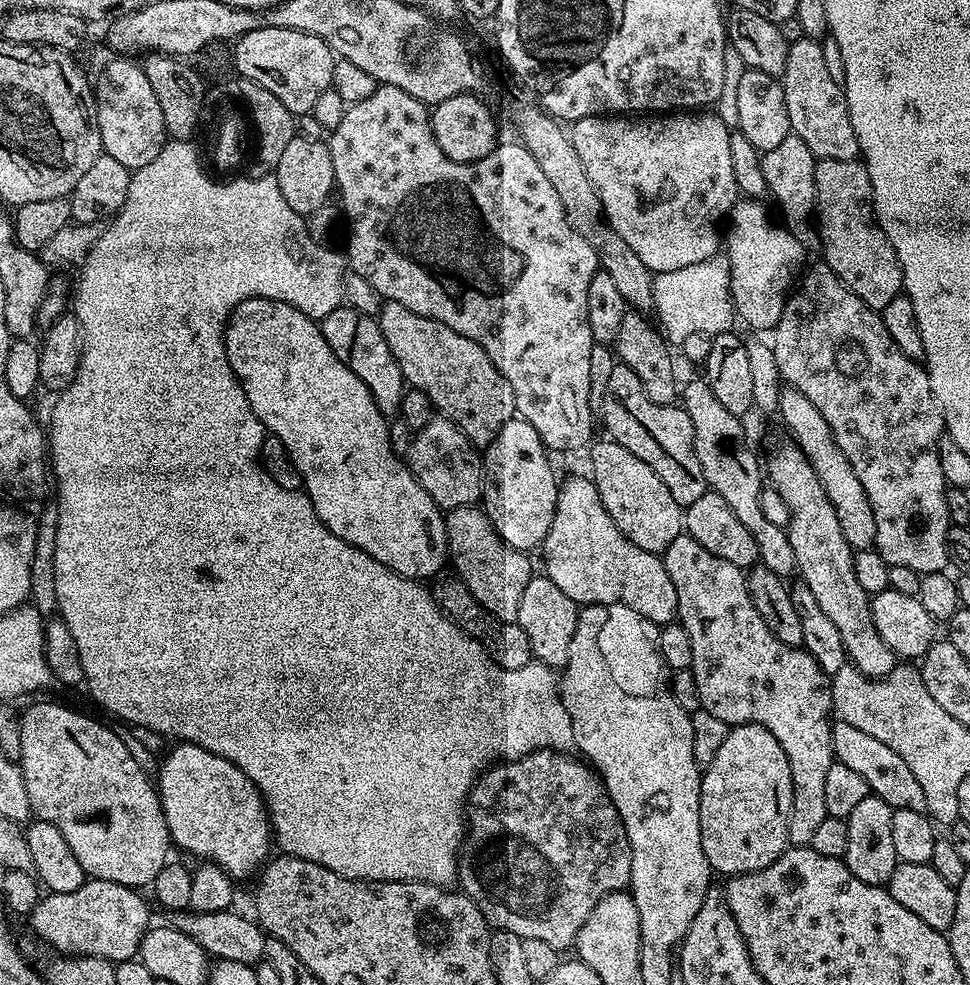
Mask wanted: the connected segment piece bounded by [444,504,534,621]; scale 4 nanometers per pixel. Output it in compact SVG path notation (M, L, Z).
M467 504L447 509L444 529L448 539L448 560L456 575L466 582L470 594L474 594L478 603L498 619L515 621L522 590L526 590L526 582L530 582L534 575L528 561L529 553L511 548L494 530L480 506Z

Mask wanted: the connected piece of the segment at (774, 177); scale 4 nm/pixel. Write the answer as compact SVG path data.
M788 135L782 138L774 150L763 153L760 157L762 162L762 175L765 178L767 195L776 199L780 207L782 223L805 250L816 250L820 247L820 229L816 227L816 183L814 182L814 170L816 169L816 156L802 142L802 138Z

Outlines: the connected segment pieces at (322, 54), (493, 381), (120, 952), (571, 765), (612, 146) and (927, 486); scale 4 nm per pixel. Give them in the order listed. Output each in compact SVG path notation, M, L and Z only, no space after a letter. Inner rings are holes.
M263 26L250 30L235 41L234 55L237 73L243 79L270 90L270 94L274 94L274 98L278 98L278 102L293 114L311 113L314 102L332 87L337 61L332 47L314 34Z
M384 300L378 319L382 338L386 338L386 346L390 346L390 354L394 354L394 362L398 362L405 381L422 390L430 398L433 409L453 420L477 450L487 448L501 426L517 415L510 382L502 378L478 342L462 338L462 334L434 318L406 310L402 302Z
M85 879L78 890L70 890L70 894L53 892L41 895L40 901L34 906L30 914L32 928L40 940L45 940L52 948L57 948L57 953L65 957L97 956L103 960L119 962L131 960L139 953L140 944L150 927L148 921L148 904L140 897L141 893L134 888L127 888L118 882L106 882L105 880Z
M539 748L520 757L515 762L497 762L487 769L477 779L468 792L466 801L466 835L460 845L458 857L458 884L464 895L470 897L478 906L478 910L484 915L493 929L502 932L518 934L521 940L526 938L539 938L542 942L550 942L558 950L571 949L576 942L576 935L590 916L590 910L598 904L600 899L611 892L625 891L632 882L632 847L628 841L628 835L624 829L622 818L606 790L606 786L600 781L599 775L583 759L569 754L564 750L551 748Z
M677 110L671 114L644 114L639 118L629 118L624 114L609 114L607 116L587 116L581 120L573 120L570 124L570 135L572 137L572 145L574 150L578 150L578 158L582 158L582 167L586 170L586 178L590 178L590 182L594 182L594 190L598 190L598 198L602 202L604 207L604 216L608 219L608 224L614 226L614 230L618 230L618 234L622 234L623 240L626 242L626 246L630 246L630 250L634 250L634 254L638 254L638 258L642 258L642 262L653 272L669 272L670 270L682 270L682 266L694 266L694 262L702 262L703 260L711 260L717 255L716 252L721 251L722 248L722 224L720 228L720 219L727 217L732 211L733 204L738 199L738 191L734 178L734 165L730 162L730 138L732 132L729 125L722 122L722 118L716 115L712 110Z
M823 262L817 264L817 268L810 269L811 267L809 267L799 277L794 291L789 295L786 306L782 310L782 318L770 332L770 337L772 336L770 346L774 350L774 358L778 362L780 379L787 387L796 388L802 394L806 394L806 398L810 398L810 402L814 402L814 407L821 412L822 418L826 418L826 426L830 426L842 454L846 454L850 466L854 466L854 474L858 474L858 482L862 482L862 490L866 490L866 498L870 498L870 510L874 510L874 522L876 523L874 547L882 554L884 561L894 566L910 566L910 570L921 574L945 571L950 564L948 559L950 521L947 510L946 485L942 478L942 466L938 462L938 454L935 450L936 443L941 436L945 435L946 429L938 402L930 390L932 380L928 377L928 370L921 361L911 360L906 354L902 354L902 350L898 350L898 342L894 342L894 338L890 338L890 330L886 330L884 317L877 309L866 306L866 302L862 302L862 298L858 298L858 294L854 294L846 287L829 270L827 264Z

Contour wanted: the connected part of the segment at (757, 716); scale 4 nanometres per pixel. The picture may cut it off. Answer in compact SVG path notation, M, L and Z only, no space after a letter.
M681 534L674 538L667 550L663 552L662 559L666 566L666 574L670 574L670 582L674 582L674 590L678 593L676 615L679 623L683 624L686 634L690 634L691 670L694 674L694 682L698 686L699 707L705 712L714 714L714 718L722 718L722 722L726 722L730 726L760 724L766 730L770 730L774 734L774 738L778 738L778 746L782 746L782 750L790 762L790 774L792 775L792 813L788 819L788 843L792 846L811 845L814 833L818 830L818 825L829 815L826 810L826 798L824 797L826 773L830 771L830 766L834 763L832 754L832 725L834 720L832 717L832 690L829 677L825 676L816 659L809 652L805 652L803 647L791 648L786 646L786 642L782 642L778 638L774 638L774 634L770 634L770 626L766 626L766 622L762 622L762 614L758 614L758 610L754 610L754 602L748 593L748 582L745 573L738 566L734 566L730 562L710 554L710 550L706 550L706 546L698 546L698 542L694 542L694 538L687 534Z

